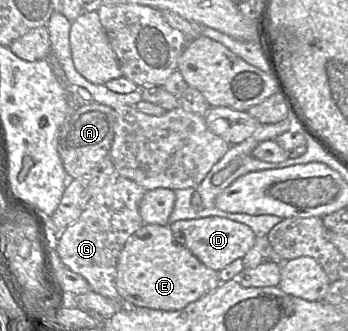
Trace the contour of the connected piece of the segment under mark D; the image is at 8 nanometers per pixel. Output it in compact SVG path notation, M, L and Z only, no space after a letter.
M216 216L179 220L169 225L174 242L188 249L203 265L219 272L237 259L242 259L255 243L250 227Z

